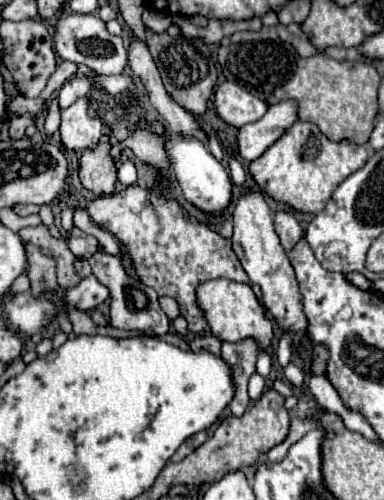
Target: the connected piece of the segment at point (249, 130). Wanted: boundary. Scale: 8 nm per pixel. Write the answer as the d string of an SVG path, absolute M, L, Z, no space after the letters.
M285 100L275 106L269 106L267 114L253 122L247 124L239 130L239 156L243 160L257 160L275 140L283 136L283 132L297 120L297 102L295 100Z

